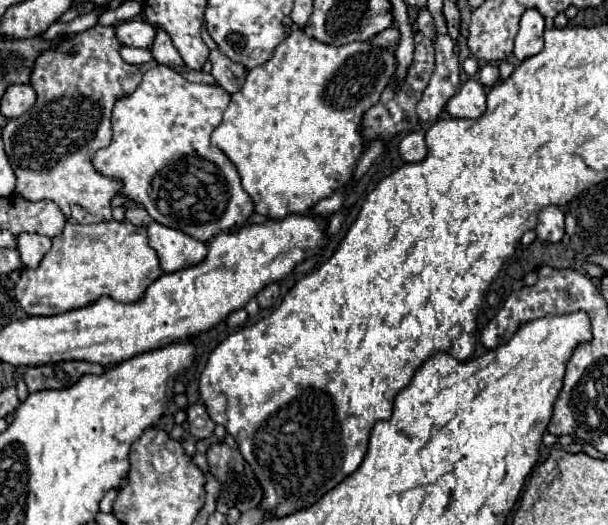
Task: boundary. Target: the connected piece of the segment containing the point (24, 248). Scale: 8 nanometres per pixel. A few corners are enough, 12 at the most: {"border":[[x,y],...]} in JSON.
{"border":[[19,234],[23,268],[35,268],[51,248],[51,238]]}

